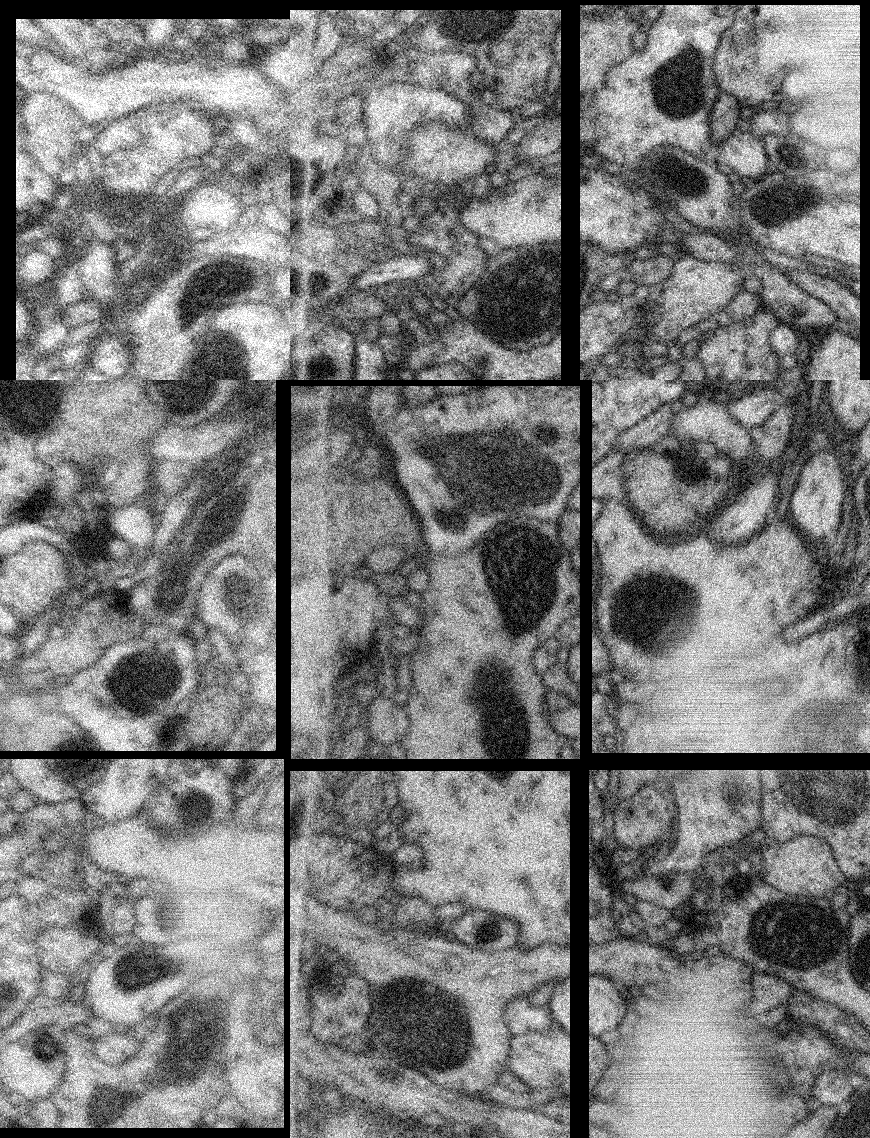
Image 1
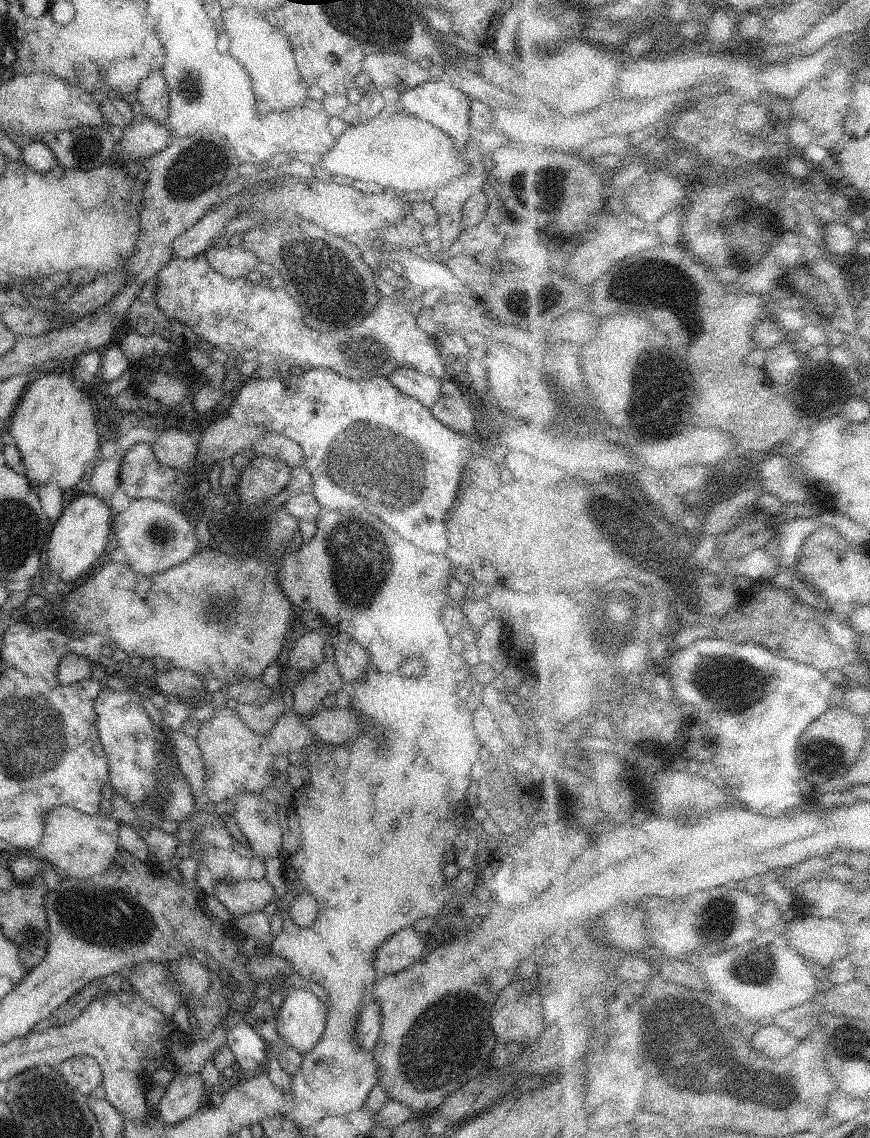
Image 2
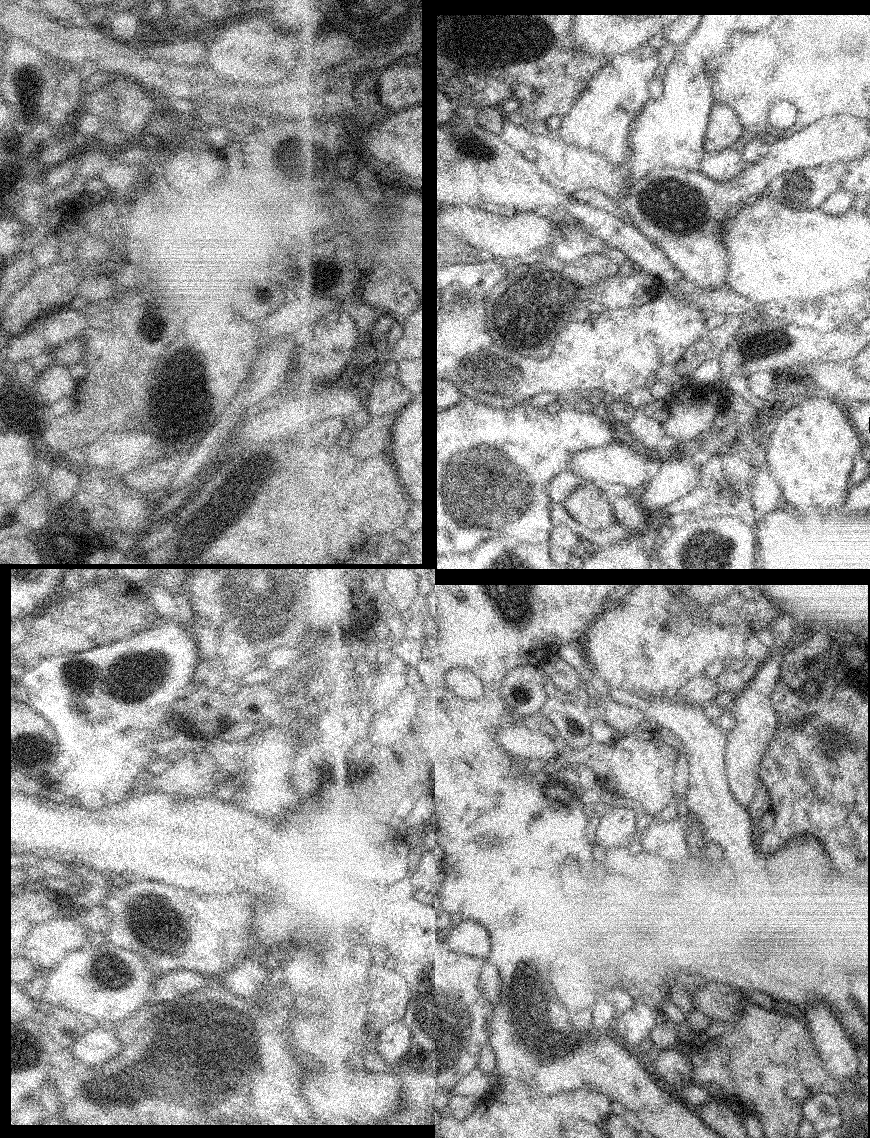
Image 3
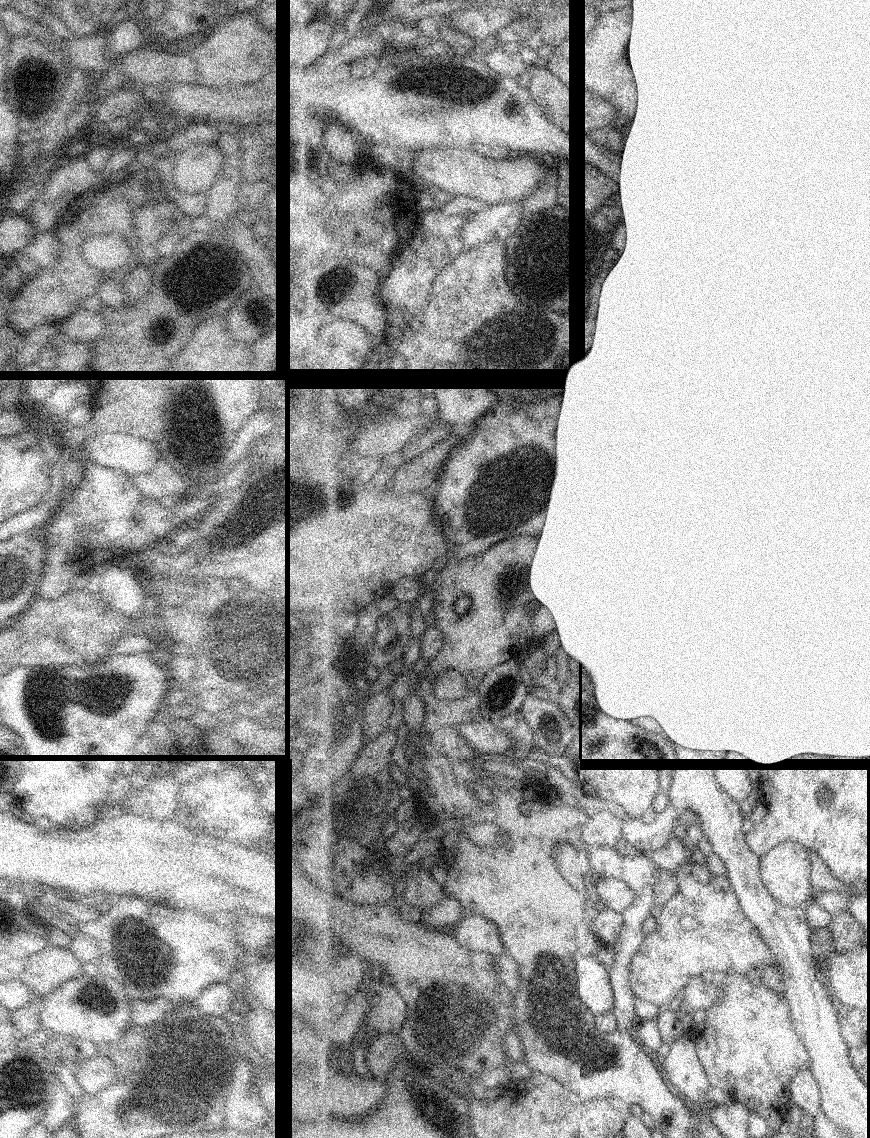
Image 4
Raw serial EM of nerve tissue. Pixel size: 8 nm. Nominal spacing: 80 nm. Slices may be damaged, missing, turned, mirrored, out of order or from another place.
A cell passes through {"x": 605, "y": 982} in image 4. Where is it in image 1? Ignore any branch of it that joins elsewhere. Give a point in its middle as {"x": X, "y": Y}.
{"x": 596, "y": 1004}

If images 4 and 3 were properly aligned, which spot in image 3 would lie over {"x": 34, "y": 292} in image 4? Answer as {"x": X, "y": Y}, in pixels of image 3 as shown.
{"x": 25, "y": 292}

